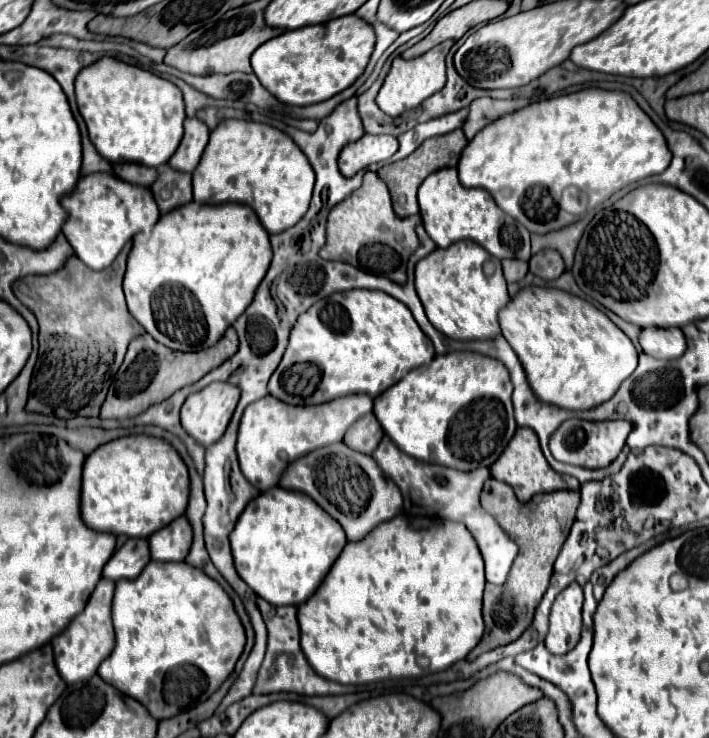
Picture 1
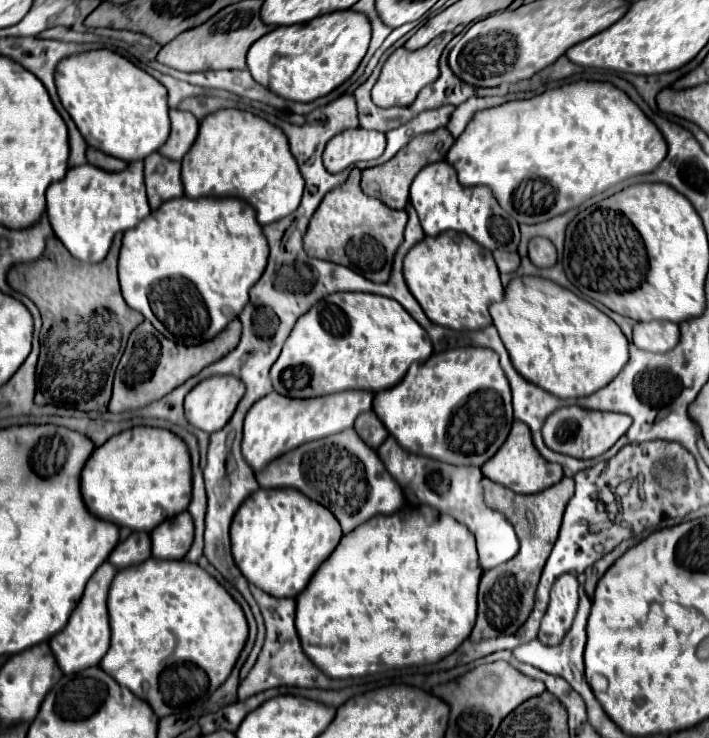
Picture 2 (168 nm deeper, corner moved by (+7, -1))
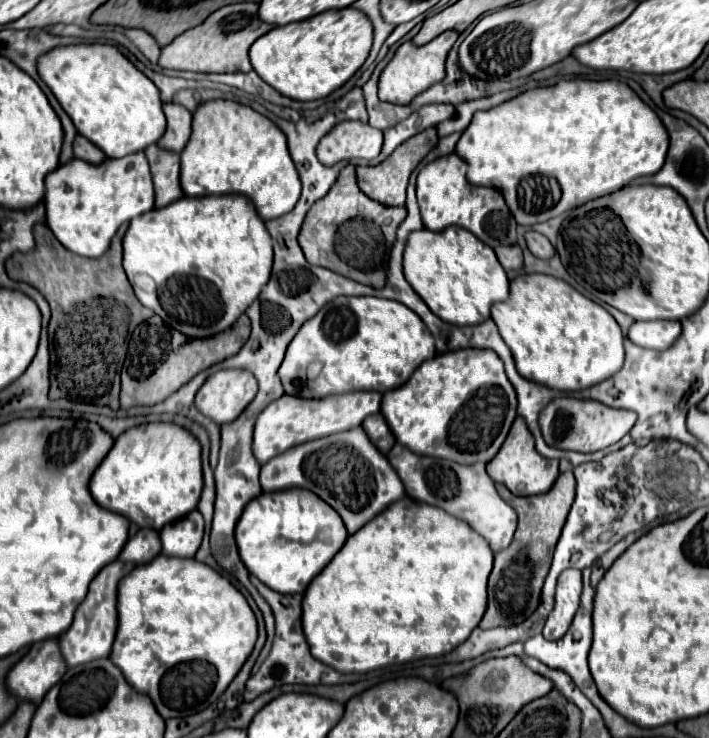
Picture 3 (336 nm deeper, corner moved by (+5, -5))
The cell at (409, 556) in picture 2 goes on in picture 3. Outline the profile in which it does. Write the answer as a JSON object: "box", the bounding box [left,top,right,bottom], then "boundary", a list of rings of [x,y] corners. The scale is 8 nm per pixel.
{"box":[302,497,494,673],"boundary":[[[410,497],[396,501],[390,505],[386,511],[376,515],[370,523],[366,523],[358,533],[350,535],[344,547],[338,551],[338,555],[322,569],[318,577],[308,585],[302,601],[302,629],[306,635],[306,641],[310,645],[310,653],[322,661],[324,665],[340,671],[340,673],[368,673],[386,665],[396,665],[396,663],[408,663],[424,657],[438,657],[446,655],[452,649],[456,649],[466,637],[472,633],[472,629],[480,623],[484,611],[486,611],[486,583],[488,575],[492,571],[492,559],[494,555],[490,553],[490,547],[486,545],[486,539],[474,533],[470,525],[464,521],[458,521],[456,517],[450,517],[444,509],[430,507],[426,503],[418,503]]]}

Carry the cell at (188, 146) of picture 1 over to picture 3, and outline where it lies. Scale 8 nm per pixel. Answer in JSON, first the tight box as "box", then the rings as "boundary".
{"box":[158,103,192,153],"boundary":[[[166,103],[164,113],[168,119],[168,127],[164,137],[158,141],[158,147],[180,153],[186,147],[192,133],[192,113],[176,103]]]}

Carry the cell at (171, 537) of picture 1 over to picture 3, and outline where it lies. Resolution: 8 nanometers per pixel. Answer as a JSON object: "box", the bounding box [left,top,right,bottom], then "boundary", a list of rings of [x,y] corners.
{"box":[160,511,204,557],"boundary":[[[192,511],[184,519],[166,525],[160,531],[162,555],[168,557],[194,557],[202,543],[204,519],[198,511]]]}

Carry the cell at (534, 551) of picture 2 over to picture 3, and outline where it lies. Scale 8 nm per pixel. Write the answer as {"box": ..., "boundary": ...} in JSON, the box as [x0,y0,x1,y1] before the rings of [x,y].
{"box":[480,471,576,629],"boundary":[[[570,471],[560,473],[548,493],[534,497],[516,497],[500,483],[496,485],[496,491],[512,509],[516,509],[518,529],[514,533],[510,549],[504,549],[504,553],[498,553],[494,557],[494,569],[488,579],[488,609],[480,621],[482,629],[518,625],[536,611],[540,603],[540,591],[552,563],[556,541],[576,495],[576,479]]]}

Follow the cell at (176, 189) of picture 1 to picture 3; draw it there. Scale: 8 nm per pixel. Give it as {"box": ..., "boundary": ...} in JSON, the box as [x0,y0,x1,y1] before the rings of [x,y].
{"box":[146,145,184,207],"boundary":[[[150,145],[146,151],[146,159],[150,163],[154,193],[156,193],[156,207],[166,207],[172,201],[184,197],[180,187],[180,155],[166,153],[156,145]]]}

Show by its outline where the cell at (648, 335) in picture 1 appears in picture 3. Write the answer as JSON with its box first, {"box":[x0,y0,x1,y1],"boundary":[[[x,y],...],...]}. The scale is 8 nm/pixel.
{"box":[628,321,680,351],"boundary":[[[636,321],[628,339],[640,347],[664,351],[674,345],[680,335],[680,321]]]}

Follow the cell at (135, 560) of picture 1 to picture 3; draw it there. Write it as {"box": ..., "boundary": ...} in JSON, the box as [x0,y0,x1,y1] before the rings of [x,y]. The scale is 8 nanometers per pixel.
{"box":[118,529,160,563],"boundary":[[[140,529],[122,549],[118,555],[120,561],[130,561],[130,563],[150,563],[154,557],[160,555],[160,541],[158,541],[158,531],[154,529]]]}

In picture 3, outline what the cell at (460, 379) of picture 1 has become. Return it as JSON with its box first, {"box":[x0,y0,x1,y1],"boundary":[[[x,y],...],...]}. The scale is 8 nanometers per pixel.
{"box":[382,349,516,465],"boundary":[[[458,349],[440,353],[424,361],[402,387],[382,395],[382,415],[386,417],[398,443],[418,455],[440,457],[460,465],[488,463],[502,447],[510,425],[516,417],[516,391],[504,373],[504,365],[494,351],[488,349]]]}

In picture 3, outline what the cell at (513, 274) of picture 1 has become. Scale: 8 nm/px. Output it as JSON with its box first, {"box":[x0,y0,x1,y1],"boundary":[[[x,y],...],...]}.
{"box":[496,245,522,271],"boundary":[[[514,245],[514,247],[498,247],[496,255],[498,255],[498,261],[502,263],[502,267],[506,271],[522,269],[522,249],[518,245]]]}

